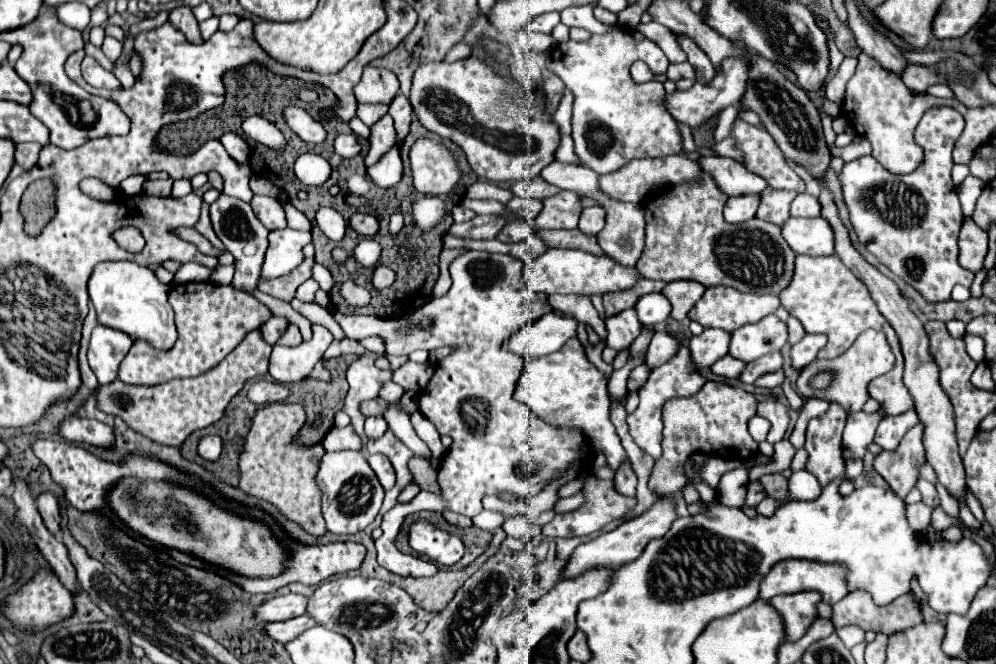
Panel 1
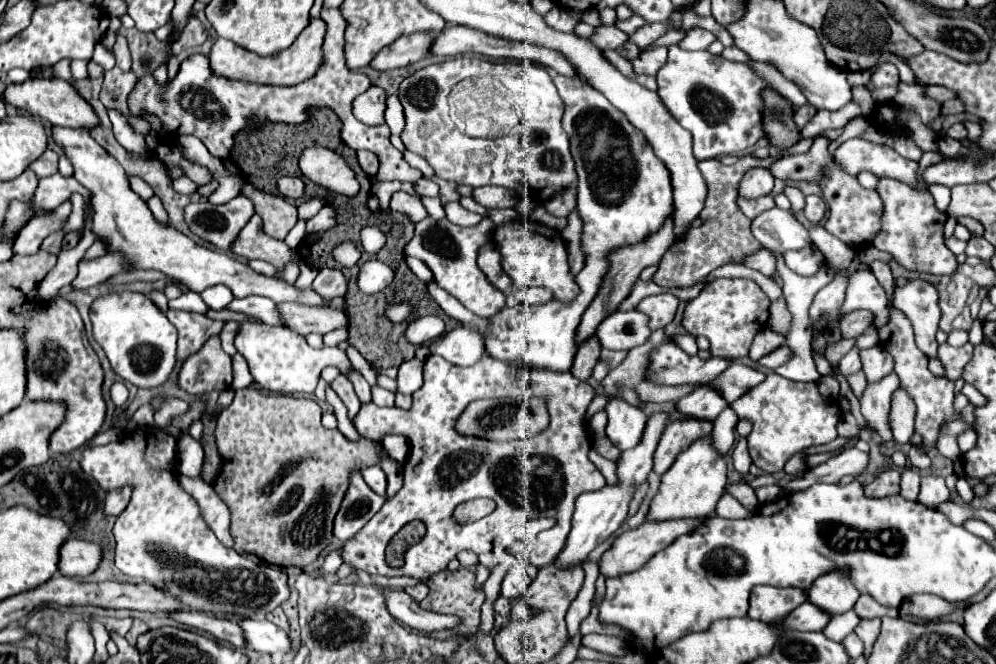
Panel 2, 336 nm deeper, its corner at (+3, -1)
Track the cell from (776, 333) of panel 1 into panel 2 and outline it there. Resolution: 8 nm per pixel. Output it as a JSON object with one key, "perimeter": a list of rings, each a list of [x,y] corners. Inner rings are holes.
{"perimeter":[[[674,342],[658,346],[650,354],[652,362],[646,370],[646,378],[662,384],[662,386],[676,386],[676,384],[692,384],[692,382],[712,382],[720,376],[732,360],[728,358],[708,358],[702,360],[698,356],[688,356],[680,346]]]}

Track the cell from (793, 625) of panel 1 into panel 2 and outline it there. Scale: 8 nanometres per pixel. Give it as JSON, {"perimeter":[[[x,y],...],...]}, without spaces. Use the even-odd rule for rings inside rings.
{"perimeter":[[[844,572],[824,574],[824,576],[816,578],[808,590],[808,602],[818,606],[820,610],[824,610],[830,616],[848,612],[856,604],[858,596],[860,596],[860,592],[856,592],[856,588],[852,588],[852,584]]]}

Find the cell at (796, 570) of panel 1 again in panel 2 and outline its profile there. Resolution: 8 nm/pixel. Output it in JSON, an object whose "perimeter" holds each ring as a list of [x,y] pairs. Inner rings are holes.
{"perimeter":[[[760,584],[752,590],[748,616],[754,620],[776,620],[792,612],[806,600],[806,592],[800,588],[778,588],[770,584]]]}

